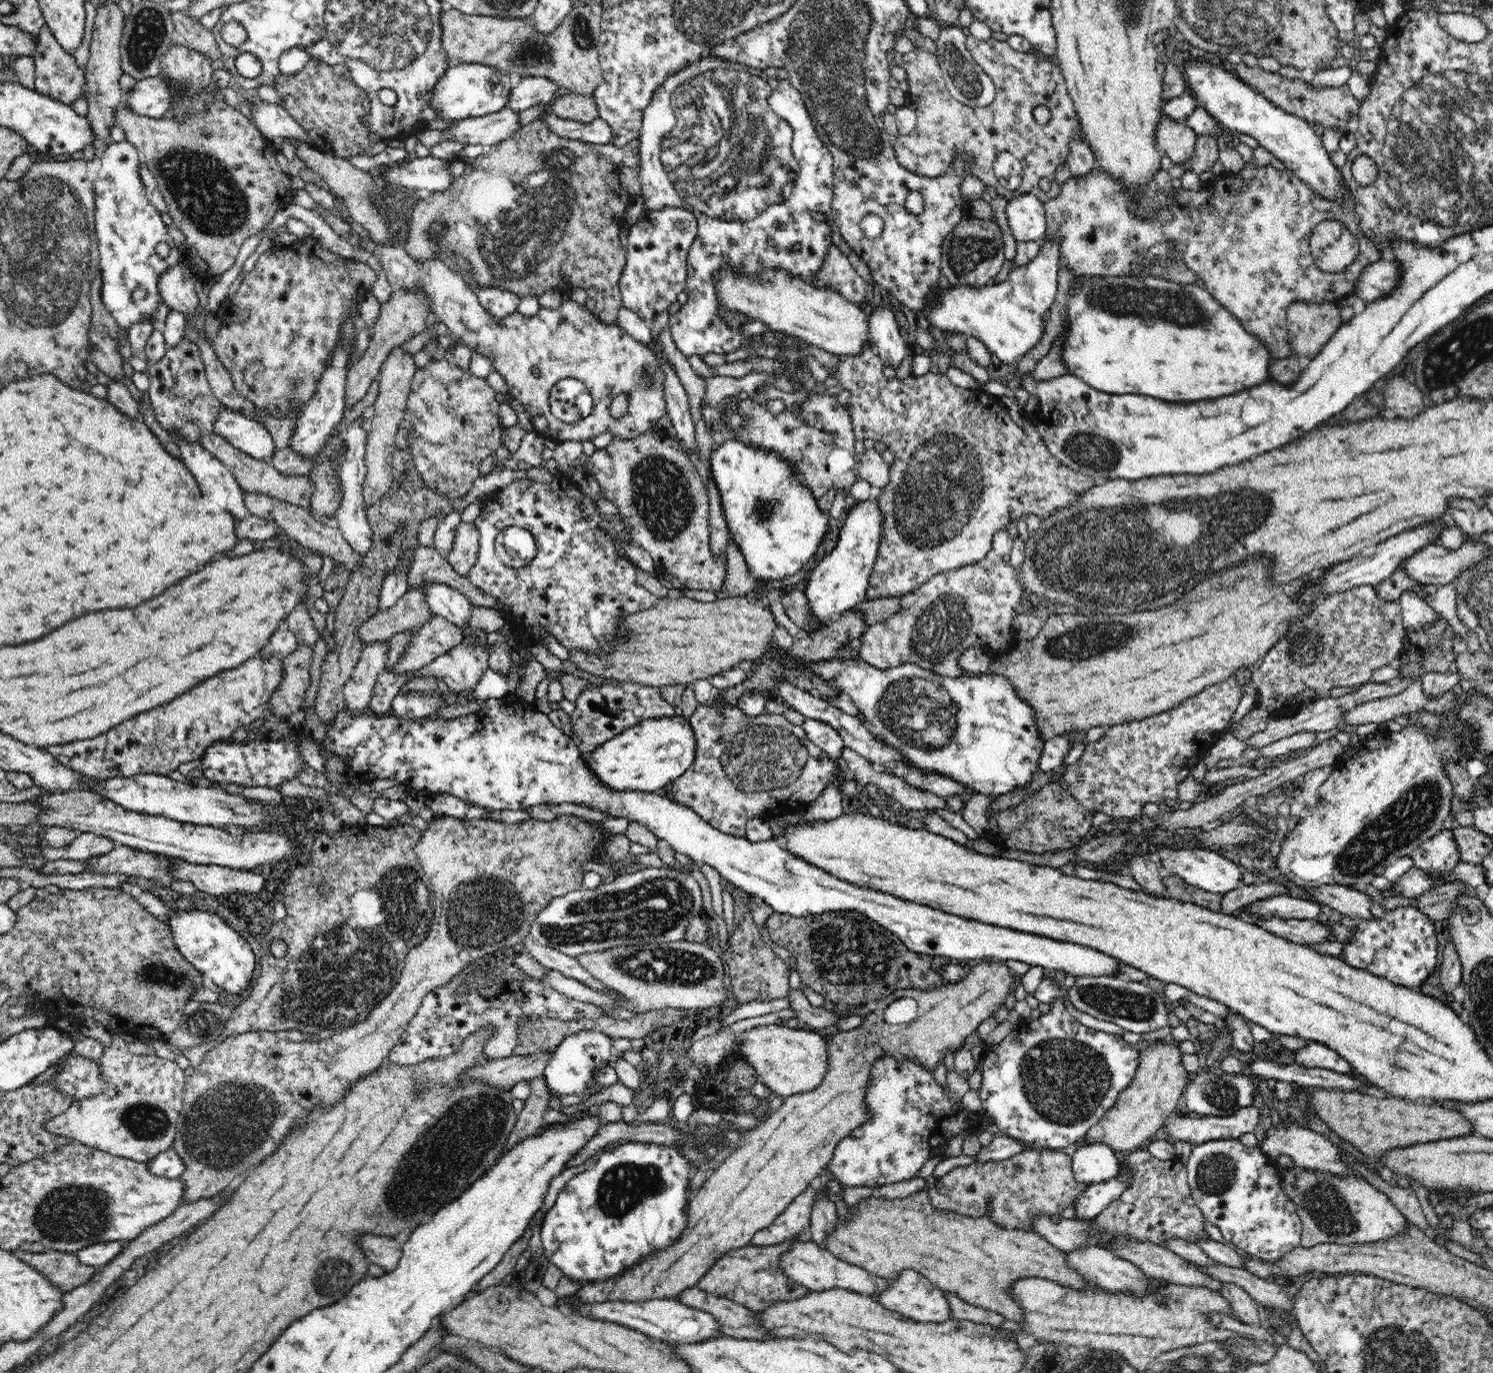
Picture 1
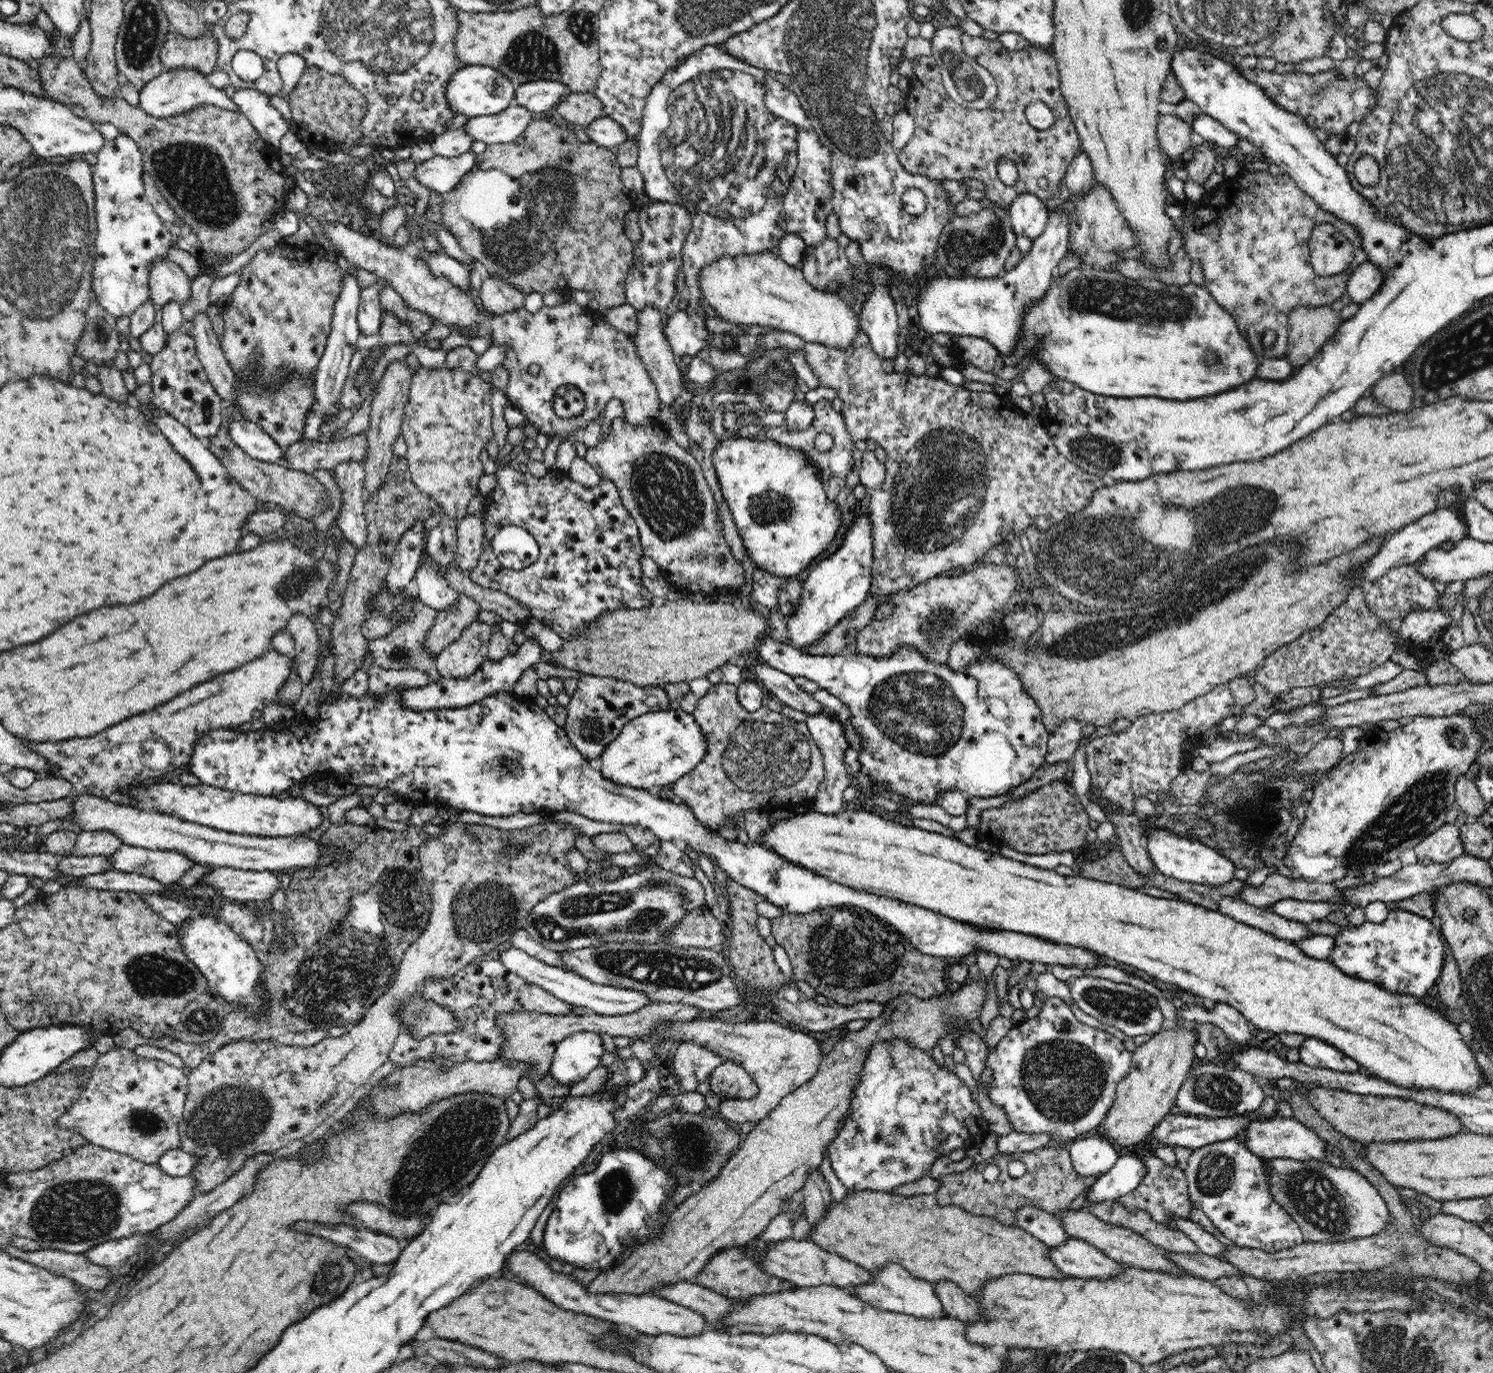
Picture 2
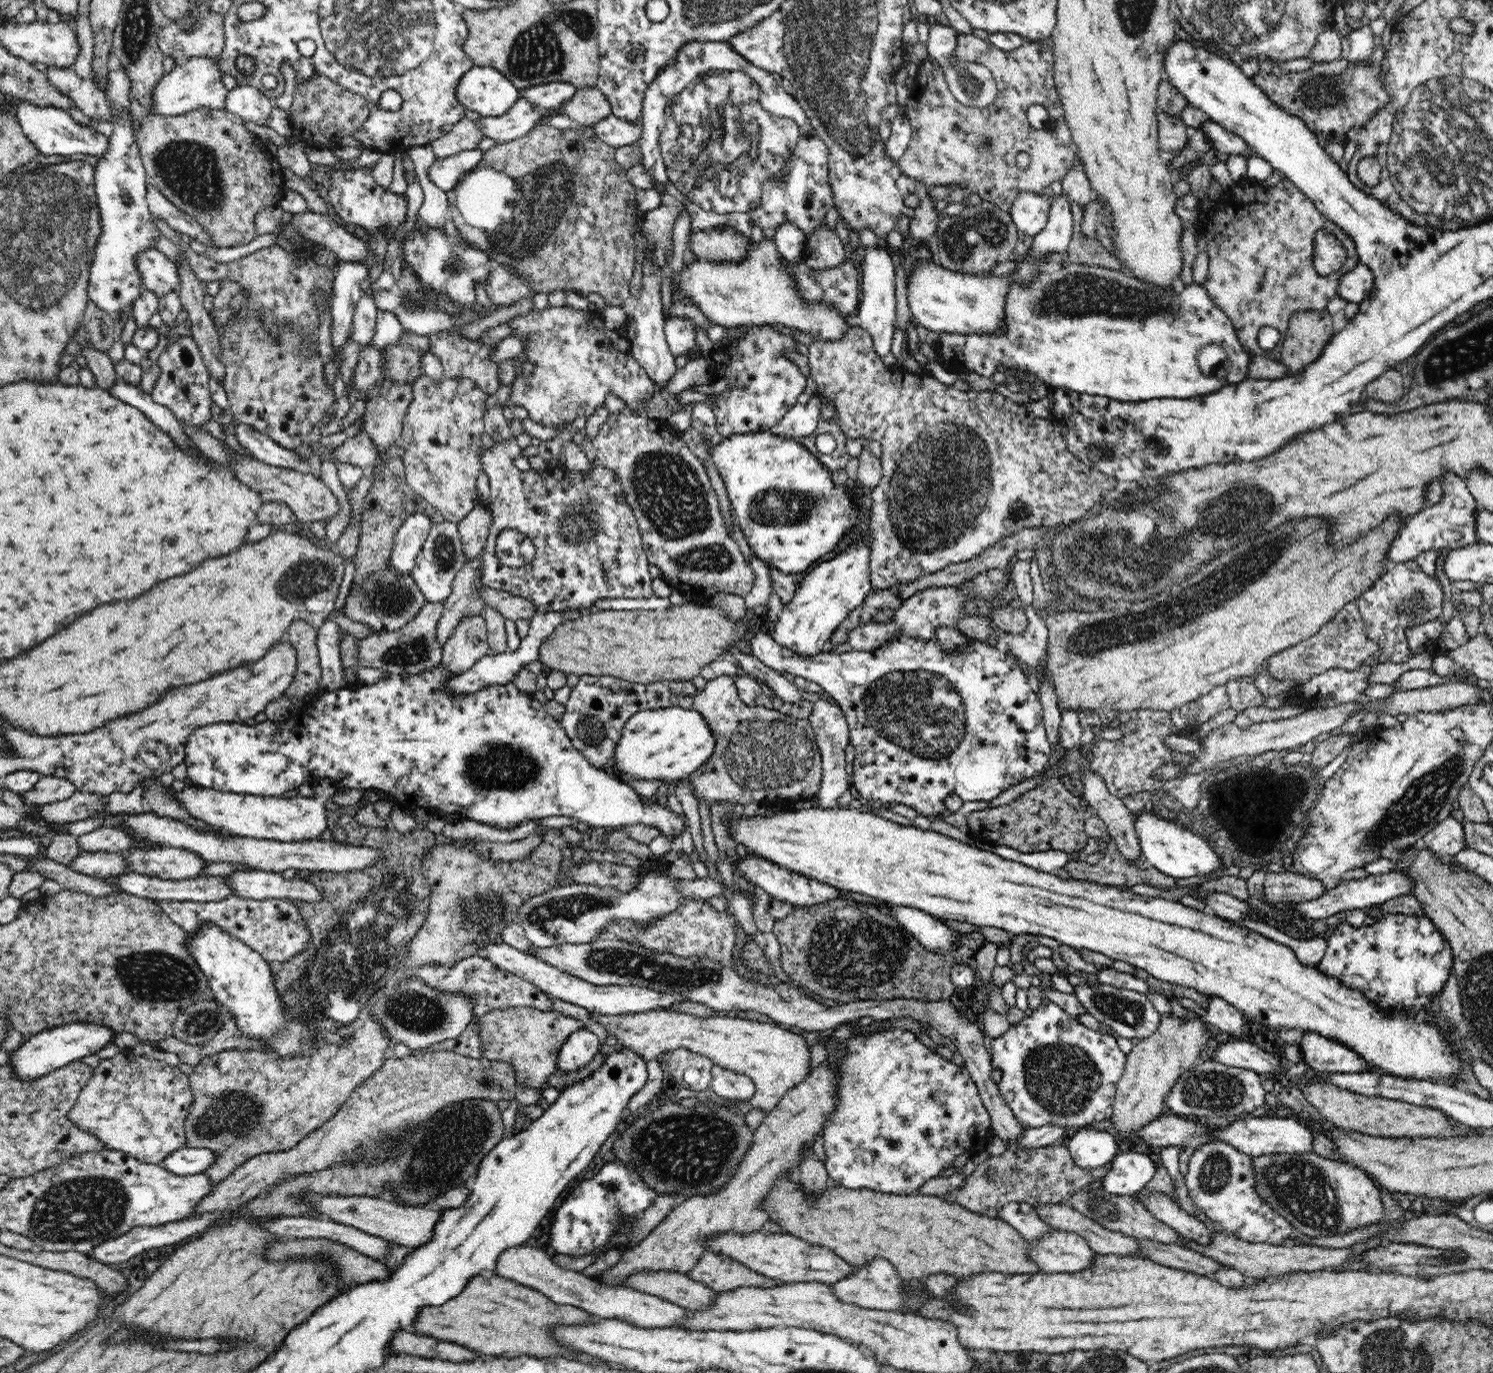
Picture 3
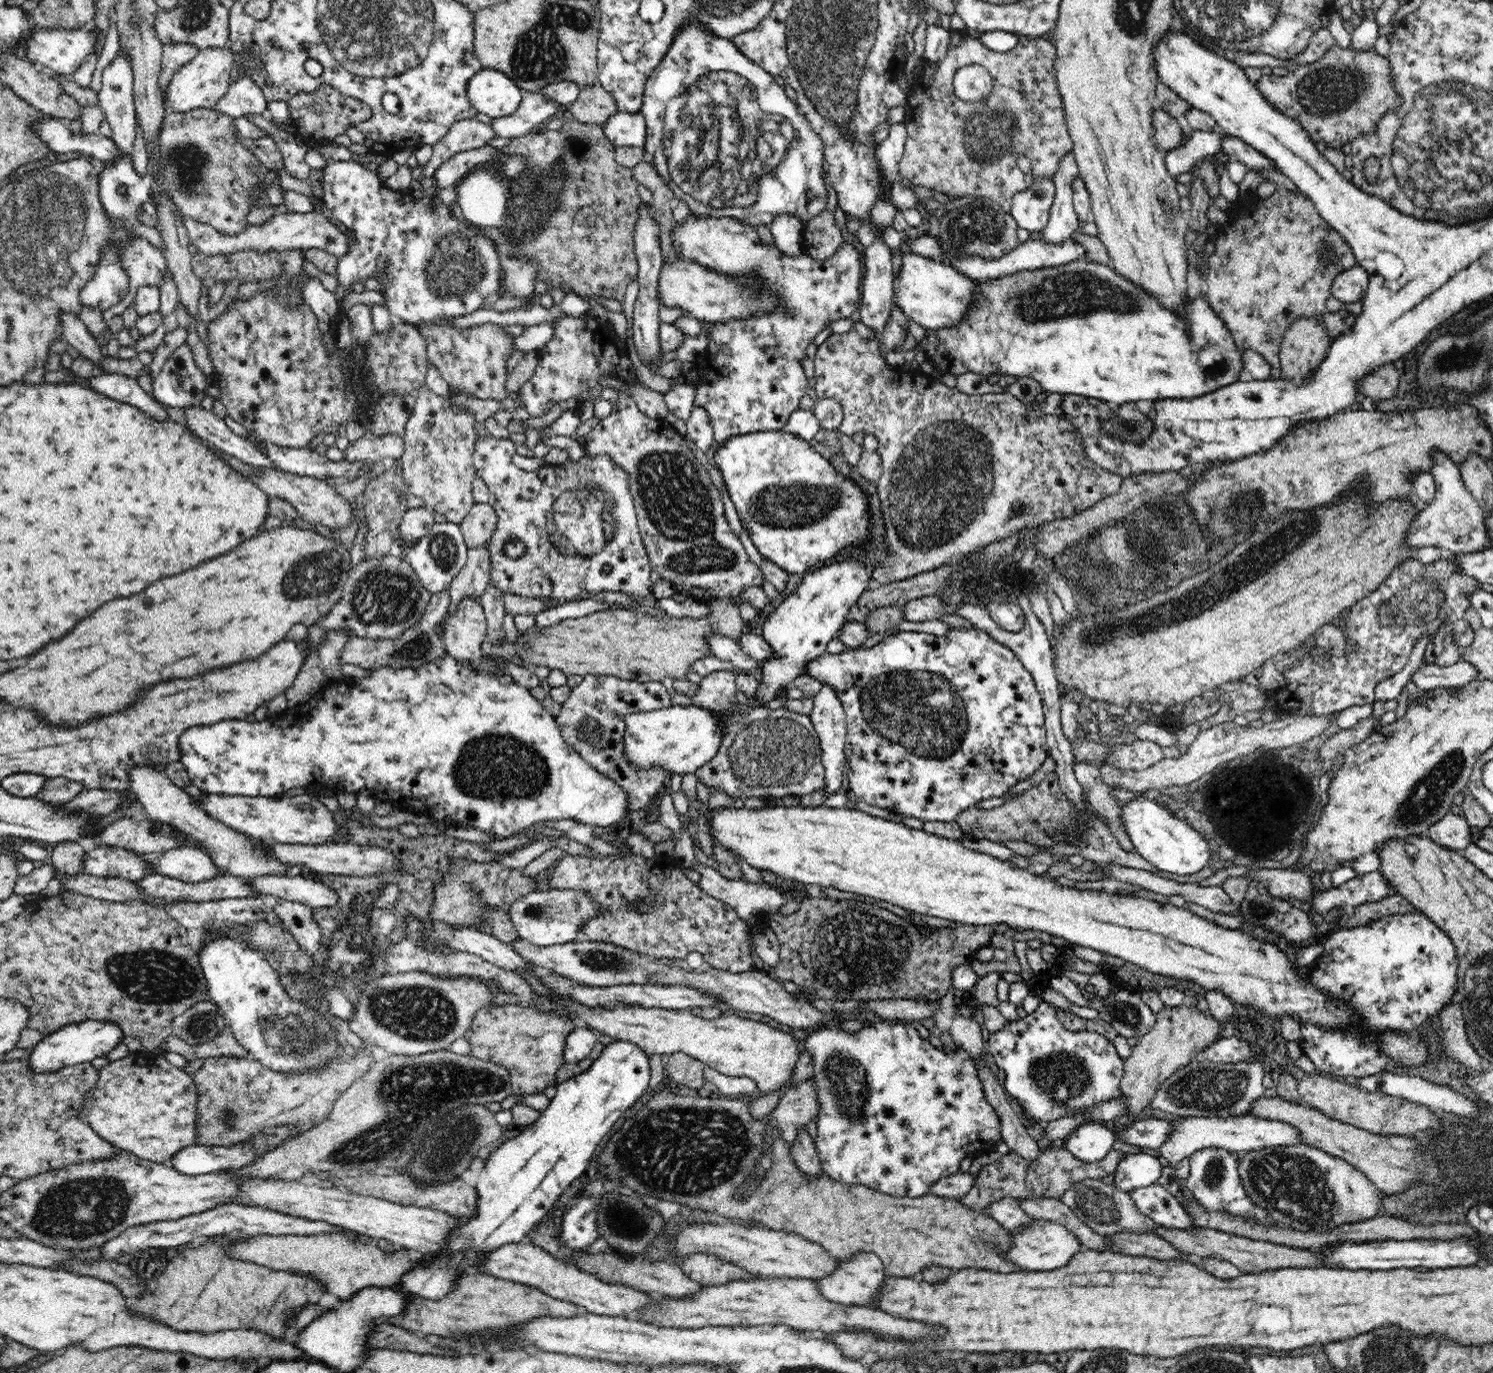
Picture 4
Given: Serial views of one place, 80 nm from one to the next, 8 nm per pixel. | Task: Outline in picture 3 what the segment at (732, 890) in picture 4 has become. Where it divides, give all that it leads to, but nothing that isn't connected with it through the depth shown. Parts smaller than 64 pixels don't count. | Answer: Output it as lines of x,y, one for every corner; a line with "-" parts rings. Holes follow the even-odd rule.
658,868
656,873
647,872
642,879
630,890
618,890
614,887
598,887
588,884
568,883
563,887
556,888
553,891
538,895
533,899
527,900
519,910
516,922
520,923
525,930
525,935
530,943
534,943
539,948
556,948
556,946
564,946
564,944
590,944
597,939
608,937
607,926
617,923
620,918
632,916
634,923
645,929
659,921
662,917
677,911
677,908
685,903
688,899
703,901
712,898
712,896
729,898
726,900
727,905
731,908
732,913
740,921
745,932
754,930
752,923
752,899
748,895
736,893
735,895
728,891
728,887
721,886
722,882
716,882
714,878
706,878
706,880
686,881
683,879
674,879
667,872

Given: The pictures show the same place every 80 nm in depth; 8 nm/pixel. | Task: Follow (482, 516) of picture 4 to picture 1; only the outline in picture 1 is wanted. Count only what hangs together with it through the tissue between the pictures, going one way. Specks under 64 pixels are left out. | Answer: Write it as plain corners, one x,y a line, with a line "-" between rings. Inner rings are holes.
461,521
457,526
452,546
450,546
446,558
452,565
452,569
456,573
460,573
460,576
466,577
474,566
478,556
479,538
480,533
476,531
474,523

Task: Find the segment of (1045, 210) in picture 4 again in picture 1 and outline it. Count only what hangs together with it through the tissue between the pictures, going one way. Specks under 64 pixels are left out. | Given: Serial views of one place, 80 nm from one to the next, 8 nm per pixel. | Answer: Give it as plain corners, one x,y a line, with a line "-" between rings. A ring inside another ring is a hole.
1033,194
1010,199
1005,207
1010,230
1016,242
1039,241
1047,226
1045,206

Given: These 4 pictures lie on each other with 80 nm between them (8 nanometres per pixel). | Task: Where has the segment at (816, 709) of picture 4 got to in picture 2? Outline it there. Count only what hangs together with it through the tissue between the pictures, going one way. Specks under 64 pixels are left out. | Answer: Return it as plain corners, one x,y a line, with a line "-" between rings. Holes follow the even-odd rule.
822,713
820,715
807,715
805,720
805,725
812,735
812,740
817,744
817,747
822,751
823,761
825,764
825,775
820,783
818,792
810,802
809,809
812,812
818,812
819,814
824,814
825,816
832,816
832,814
838,814
846,807
846,801
844,800
844,790
849,784
854,781
849,776
846,771
846,766
844,766
844,754
848,746
848,739
844,735
844,729
842,725
830,717
828,713

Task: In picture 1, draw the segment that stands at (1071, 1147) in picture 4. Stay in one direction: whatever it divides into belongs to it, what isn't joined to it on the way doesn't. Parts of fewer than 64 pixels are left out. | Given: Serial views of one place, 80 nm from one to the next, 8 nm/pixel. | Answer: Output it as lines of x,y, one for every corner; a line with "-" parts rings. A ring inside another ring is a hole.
1081,1144
1071,1158
1071,1170
1076,1181
1090,1186
1118,1175
1120,1159
1121,1156
1106,1144

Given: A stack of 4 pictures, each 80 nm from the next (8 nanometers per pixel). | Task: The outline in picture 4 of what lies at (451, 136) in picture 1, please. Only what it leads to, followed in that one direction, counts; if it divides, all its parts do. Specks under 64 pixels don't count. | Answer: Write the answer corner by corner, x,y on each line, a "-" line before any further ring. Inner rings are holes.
523,90
518,108
510,116
492,119
490,126
496,137
512,140
544,126
562,111
563,106
546,99
542,93

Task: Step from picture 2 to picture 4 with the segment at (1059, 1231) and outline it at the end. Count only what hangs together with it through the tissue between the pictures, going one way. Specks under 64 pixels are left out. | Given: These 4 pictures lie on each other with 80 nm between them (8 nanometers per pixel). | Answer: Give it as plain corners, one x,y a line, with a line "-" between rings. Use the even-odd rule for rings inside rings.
1010,1197
991,1204
991,1206
983,1212
986,1212
996,1220
996,1222
999,1222
1006,1230
1012,1233
1023,1231
1029,1224
1036,1221
1024,1212
1018,1199

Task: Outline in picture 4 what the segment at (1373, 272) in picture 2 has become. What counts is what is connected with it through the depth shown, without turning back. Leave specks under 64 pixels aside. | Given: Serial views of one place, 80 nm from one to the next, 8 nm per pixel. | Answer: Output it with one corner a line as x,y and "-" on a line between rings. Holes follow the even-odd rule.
1358,264
1341,272
1331,286
1331,296
1342,302
1358,302
1368,288
1369,276
1363,266

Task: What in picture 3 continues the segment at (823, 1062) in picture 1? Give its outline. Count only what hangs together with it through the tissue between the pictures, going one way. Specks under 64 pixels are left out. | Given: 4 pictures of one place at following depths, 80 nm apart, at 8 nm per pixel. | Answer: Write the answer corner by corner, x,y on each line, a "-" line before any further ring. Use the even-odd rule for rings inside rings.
660,1009
618,1016
598,1014
591,1014
591,1016
602,1024
609,1034
614,1034
618,1038
620,1045
630,1049
646,1062
657,1059
661,1052
668,1053
668,1050
687,1048
692,1052
707,1056
716,1066
723,1066
728,1070
735,1070
740,1074
749,1076
755,1085
756,1091
752,1098
746,1101
728,1102
726,1104
728,1111
734,1112
736,1115
740,1115
740,1117
744,1117
753,1109
761,1110
763,1114
767,1114
778,1104
778,1101
784,1094
787,1094
792,1088
806,1080
806,1077
813,1070
810,1046
807,1045
803,1035
784,1029
784,1027
779,1027
776,1023
753,1020
749,1015
745,1019
717,1016
700,1018

